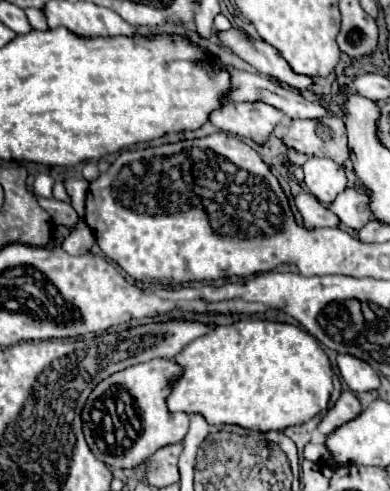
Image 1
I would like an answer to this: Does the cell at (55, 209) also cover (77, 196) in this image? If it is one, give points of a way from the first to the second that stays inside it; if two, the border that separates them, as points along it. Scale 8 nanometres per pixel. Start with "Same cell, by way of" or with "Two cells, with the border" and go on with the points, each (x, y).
Two cells, with the border (70, 203), (71, 207), (78, 213), (78, 216), (80, 216), (81, 219)

